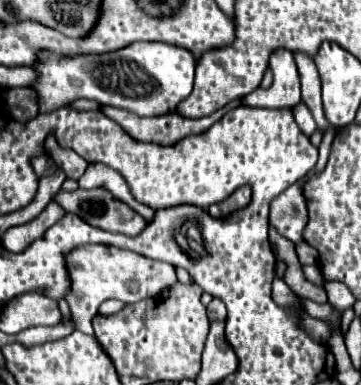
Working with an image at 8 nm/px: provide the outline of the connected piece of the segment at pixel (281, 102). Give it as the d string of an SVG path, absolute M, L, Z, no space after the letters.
M285 49L276 50L270 56L269 66L273 72L273 83L268 89L258 87L254 93L242 99L243 105L251 107L283 108L302 107L298 69L293 54Z

